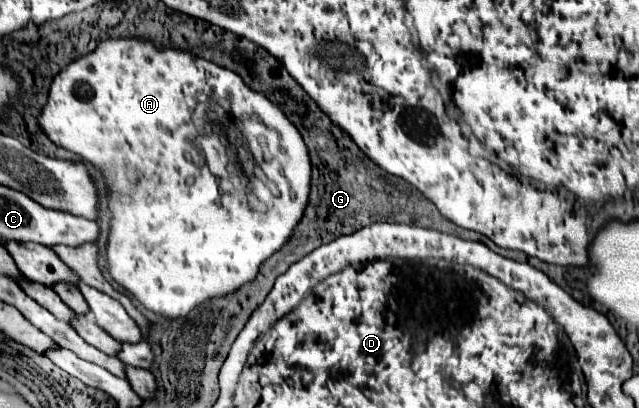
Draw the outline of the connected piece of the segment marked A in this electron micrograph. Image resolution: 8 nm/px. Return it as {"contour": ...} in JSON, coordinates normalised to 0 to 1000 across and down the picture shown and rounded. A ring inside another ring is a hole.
{"contour":[[[172,93],[172,98],[163,98],[163,103],[153,108],[153,118],[144,132],[135,132],[135,137],[116,147],[103,172],[97,172],[81,196],[75,255],[69,260],[59,299],[63,299],[66,319],[72,324],[72,333],[88,358],[103,363],[103,368],[128,382],[128,392],[138,392],[138,397],[150,402],[150,409],[160,419],[169,463],[171,512],[178,525],[175,559],[172,559],[172,583],[169,583],[169,652],[172,652],[169,662],[172,662],[172,676],[185,696],[191,696],[203,721],[213,721],[213,730],[232,760],[257,775],[257,779],[291,775],[297,760],[304,760],[307,750],[313,750],[319,735],[360,721],[360,716],[372,711],[379,696],[397,686],[407,647],[416,632],[423,632],[432,613],[438,613],[441,598],[448,598],[448,588],[457,578],[457,564],[469,544],[469,534],[476,525],[476,510],[479,510],[479,495],[482,495],[482,471],[485,471],[485,392],[482,392],[479,358],[476,358],[473,333],[463,319],[463,309],[454,294],[448,294],[444,275],[432,255],[426,255],[413,230],[391,221],[379,201],[379,191],[372,181],[366,181],[366,176],[360,176],[354,167],[344,167],[335,152],[326,152],[319,142],[310,142],[310,137],[300,137],[294,127],[285,127],[285,123],[244,118],[238,103],[216,98],[216,93]],[[332,240],[351,240],[346,248],[357,248],[354,270],[360,279],[360,319],[354,336],[358,346],[358,360],[368,365],[372,377],[379,417],[391,446],[388,466],[404,471],[404,480],[410,480],[410,490],[416,490],[416,547],[402,547],[402,534],[390,534],[390,512],[387,505],[382,512],[374,512],[377,502],[372,500],[365,500],[363,505],[366,480],[351,480],[347,473],[369,471],[363,446],[355,436],[349,436],[347,461],[344,461],[341,436],[330,424],[322,400],[316,358],[307,346],[307,319],[304,319],[304,304],[300,304],[299,294],[300,279],[310,250],[332,245]]]}

